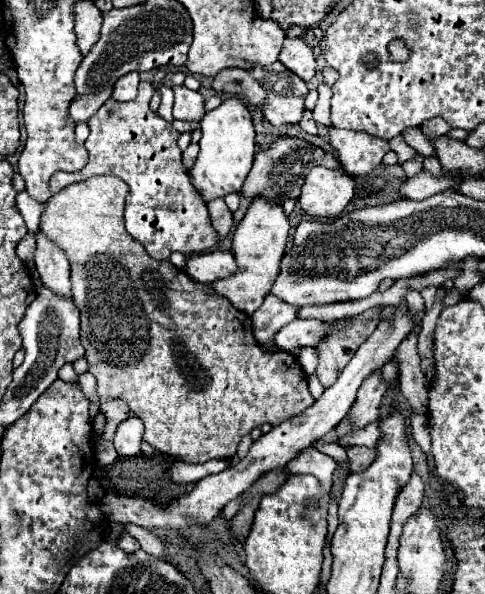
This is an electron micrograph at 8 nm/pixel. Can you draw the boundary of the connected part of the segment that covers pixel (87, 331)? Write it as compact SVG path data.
M94 176L82 182L76 182L72 186L62 188L58 194L54 194L48 202L44 202L44 212L40 216L40 232L48 236L66 256L70 262L70 278L72 278L72 298L76 300L76 306L80 308L80 340L86 348L86 360L88 370L96 378L96 392L100 396L100 402L118 398L124 400L142 422L144 422L144 440L158 452L178 458L186 464L200 464L208 460L230 460L236 454L236 448L244 436L248 436L254 428L262 424L278 426L280 422L304 412L314 404L314 398L308 390L308 374L302 370L298 358L294 354L288 354L284 350L264 350L254 334L252 334L252 322L246 312L236 310L230 300L210 294L208 284L194 282L186 272L174 268L168 260L156 262L152 260L140 242L136 242L124 228L124 198L128 194L128 186L116 178L116 176Z

